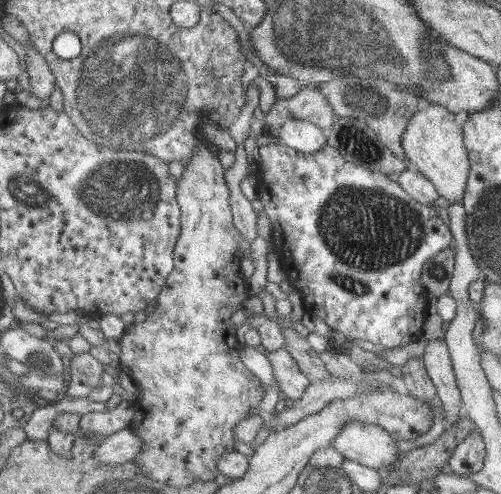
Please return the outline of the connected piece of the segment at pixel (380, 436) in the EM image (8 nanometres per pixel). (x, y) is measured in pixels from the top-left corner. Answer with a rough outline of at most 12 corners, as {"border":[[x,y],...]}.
{"border":[[346,423],[330,447],[380,471],[399,460],[381,425]]}

